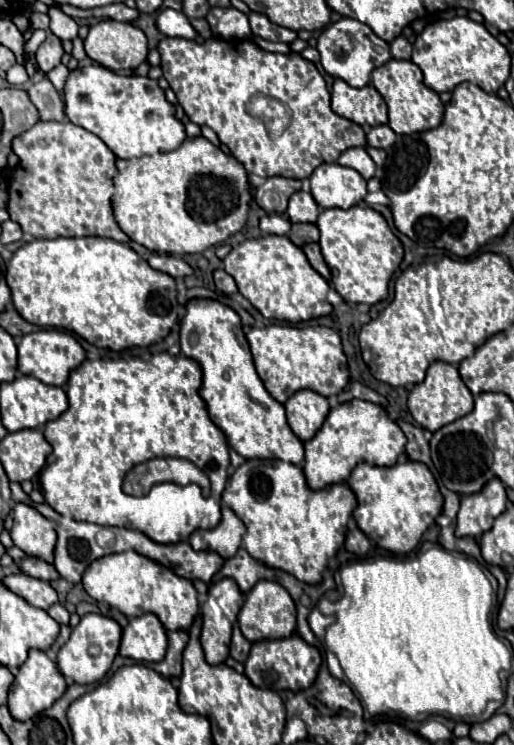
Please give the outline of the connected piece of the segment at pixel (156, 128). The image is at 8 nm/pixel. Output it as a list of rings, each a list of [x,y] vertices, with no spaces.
[[[85,65],[69,73],[63,103],[67,119],[103,139],[119,159],[173,151],[187,139],[183,123],[175,117],[175,107],[151,77],[119,75],[101,65]]]

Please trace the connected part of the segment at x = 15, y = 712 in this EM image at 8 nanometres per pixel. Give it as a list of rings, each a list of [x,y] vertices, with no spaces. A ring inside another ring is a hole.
[[[31,649],[27,661],[19,667],[19,671],[15,675],[15,683],[11,685],[7,707],[17,721],[25,721],[25,719],[41,713],[45,707],[51,707],[65,693],[65,689],[67,689],[65,677],[57,669],[57,665],[47,657],[47,653],[41,649]]]

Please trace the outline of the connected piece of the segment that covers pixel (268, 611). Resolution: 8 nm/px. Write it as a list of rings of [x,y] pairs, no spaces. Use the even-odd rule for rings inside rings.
[[[259,581],[245,597],[245,605],[239,611],[239,627],[249,643],[261,639],[279,639],[295,633],[295,603],[289,593],[277,581]]]

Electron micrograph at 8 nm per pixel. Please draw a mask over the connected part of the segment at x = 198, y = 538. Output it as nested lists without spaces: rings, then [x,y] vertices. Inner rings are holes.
[[[223,505],[223,519],[215,529],[197,529],[191,533],[189,543],[195,551],[217,551],[223,559],[229,559],[241,547],[245,523]]]

